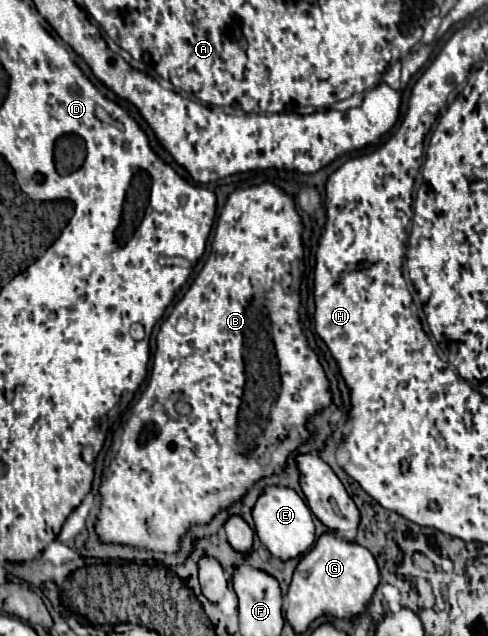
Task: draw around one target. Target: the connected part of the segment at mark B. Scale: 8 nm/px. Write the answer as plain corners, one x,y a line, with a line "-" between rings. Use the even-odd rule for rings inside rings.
263,182
257,186
237,188
229,194
217,220
215,236
211,242
211,254
207,262
203,264
201,272
191,282
189,290
173,306
171,314
163,320
159,334
155,338
157,350
153,354
153,368
151,368
149,382
145,390
141,392
141,398
129,408
129,414
125,414
121,428
113,434
113,446
109,446
105,454
105,470
103,470
103,478
99,486
101,510
95,522
95,532
101,542
125,544
129,548
147,548
153,552
177,552
181,548
181,538
187,530
191,530
193,526
209,524
221,510
229,508
233,502
243,500
255,482
259,482
265,476
277,474
277,470
283,472
287,468
289,454
293,454
299,446
309,442
311,432
307,430
307,424
311,422
313,416
317,416
325,406
331,404
331,390
329,390
329,380
325,376
325,370
319,364
319,356
313,350
309,350
307,338
303,334
301,318
299,318
299,306
301,306
299,284
305,272
301,234
303,234
303,222
295,210
295,200
279,186
271,182
-
177,400
189,400
189,404
193,406
187,416
179,416
175,412

